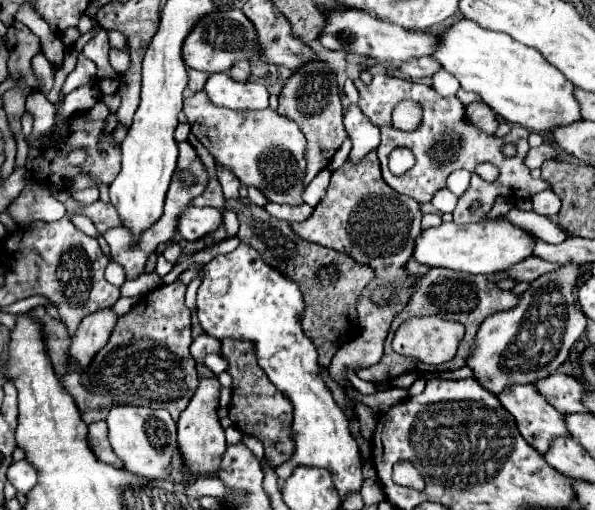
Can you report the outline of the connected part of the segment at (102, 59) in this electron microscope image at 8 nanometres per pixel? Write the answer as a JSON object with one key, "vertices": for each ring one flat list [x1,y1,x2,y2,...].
{"vertices":[[100,30,82,50,82,54,92,60,98,68,96,72,96,78,102,80,102,78,116,78,118,72,110,66,110,60,108,60,108,52,110,52,110,44,108,44,108,32,106,30]]}

